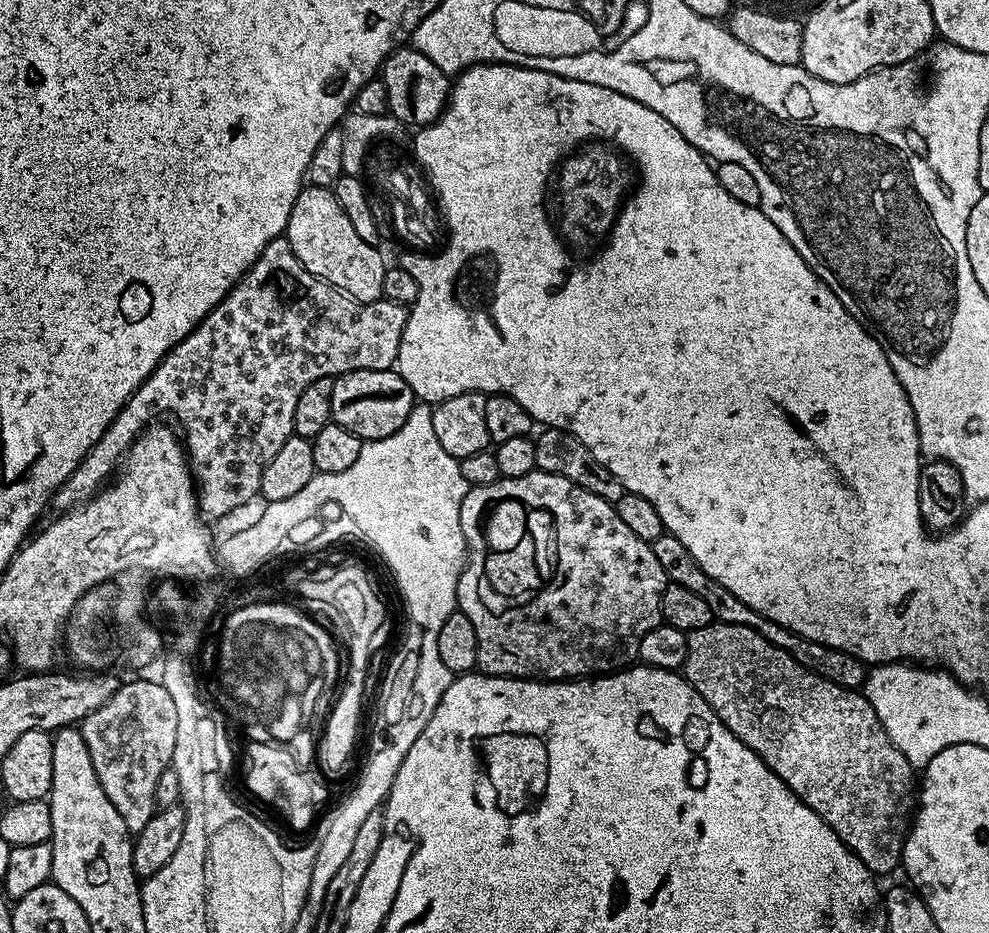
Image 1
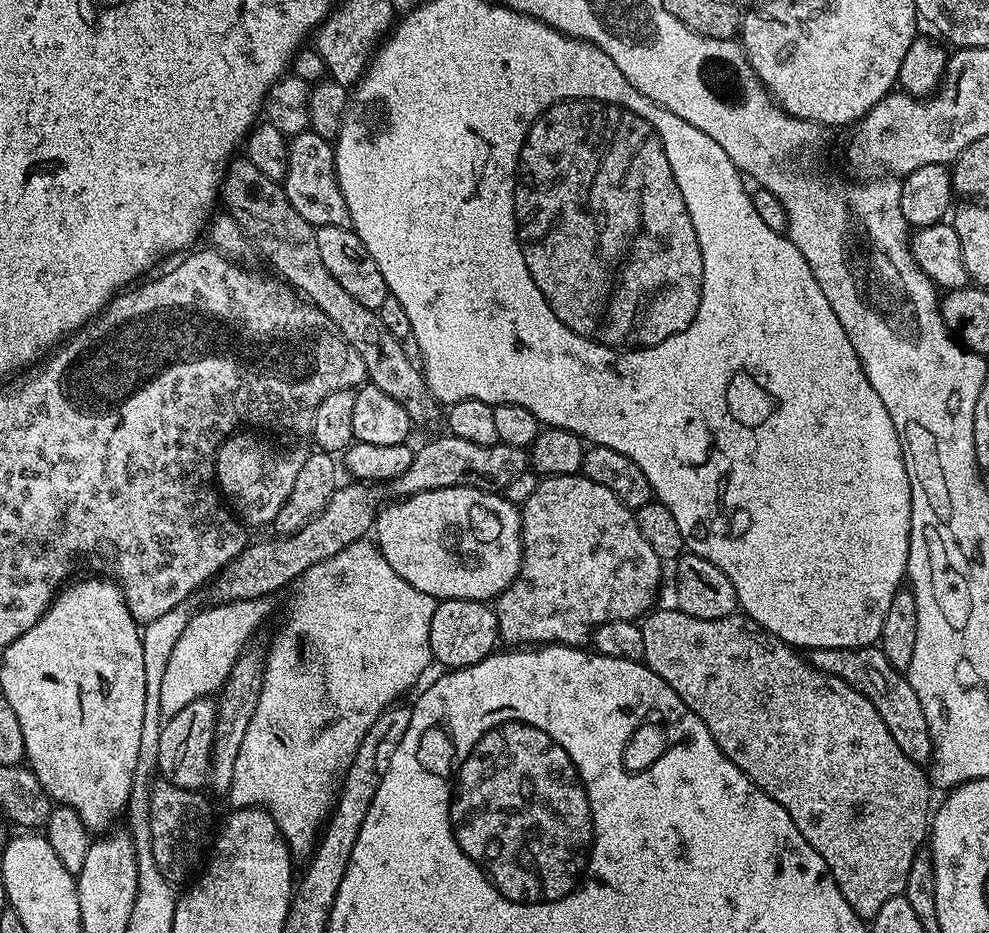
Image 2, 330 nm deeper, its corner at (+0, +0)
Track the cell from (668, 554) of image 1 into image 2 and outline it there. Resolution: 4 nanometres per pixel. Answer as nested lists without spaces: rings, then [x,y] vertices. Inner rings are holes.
[[[880,647],[809,648],[806,659],[818,670],[842,678],[851,688],[864,695],[872,703],[874,710],[882,714],[886,730],[894,734],[894,742],[902,746],[902,754],[906,754],[906,758],[921,766],[927,765],[933,759],[934,749],[922,702],[918,702],[918,694],[914,694],[914,686],[910,686],[907,675],[901,669],[890,666]]]

